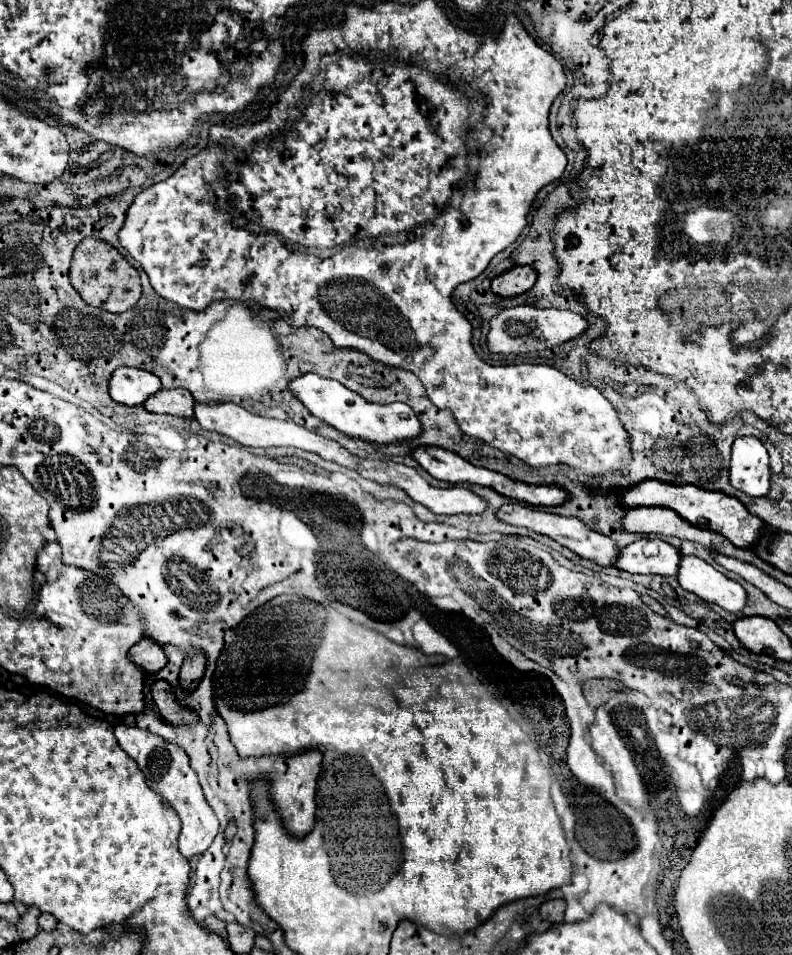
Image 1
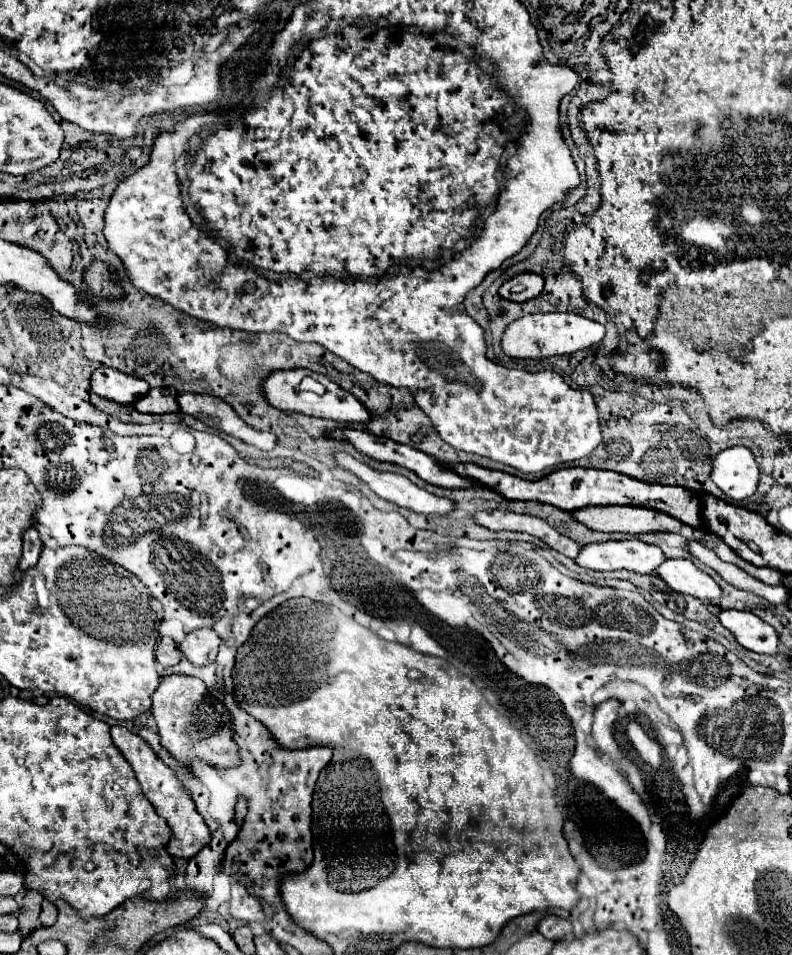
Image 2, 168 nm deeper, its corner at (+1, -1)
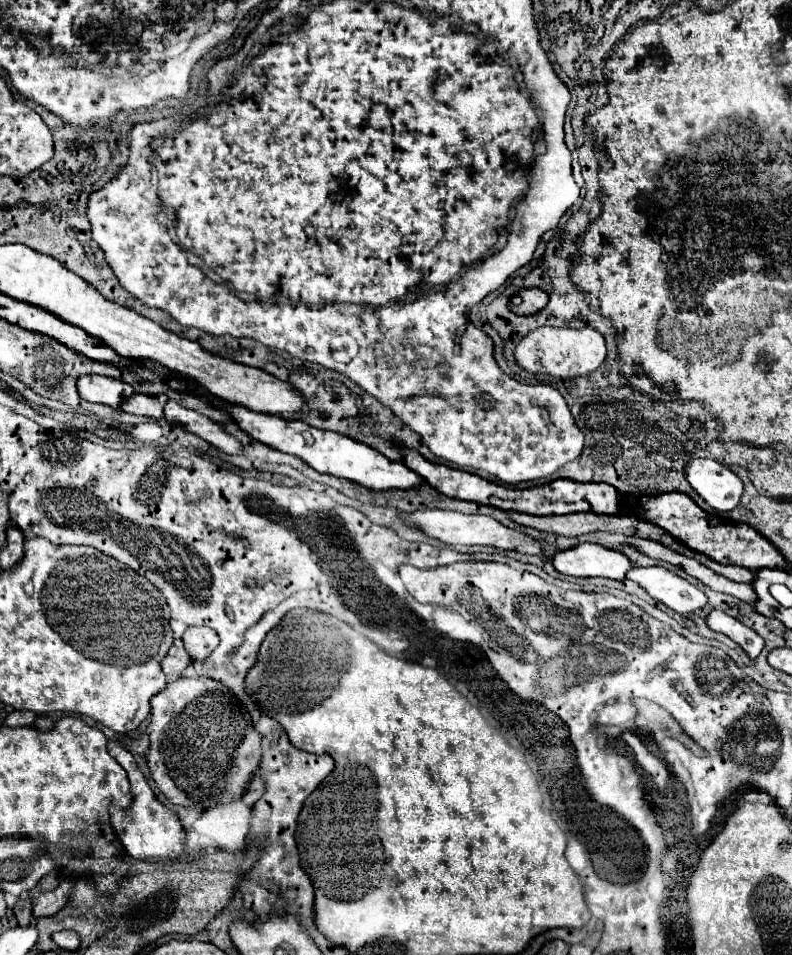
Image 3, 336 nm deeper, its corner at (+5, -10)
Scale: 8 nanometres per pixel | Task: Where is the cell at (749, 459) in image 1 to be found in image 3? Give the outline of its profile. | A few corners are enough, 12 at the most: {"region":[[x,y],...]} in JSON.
{"region":[[691,460],[687,480],[717,512],[737,508],[743,480],[715,460]]}

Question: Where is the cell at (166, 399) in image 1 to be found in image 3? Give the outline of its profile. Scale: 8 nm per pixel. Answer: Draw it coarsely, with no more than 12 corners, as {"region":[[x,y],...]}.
{"region":[[135,394],[123,412],[163,418],[167,396]]}

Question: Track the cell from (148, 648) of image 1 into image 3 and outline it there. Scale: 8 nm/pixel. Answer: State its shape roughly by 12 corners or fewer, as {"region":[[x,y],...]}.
{"region":[[181,642],[169,648],[161,668],[167,676],[179,676],[191,658]]}

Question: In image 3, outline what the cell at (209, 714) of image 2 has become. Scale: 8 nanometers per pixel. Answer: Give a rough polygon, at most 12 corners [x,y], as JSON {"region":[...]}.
{"region":[[223,684],[151,698],[147,754],[169,802],[239,800],[261,758]]}

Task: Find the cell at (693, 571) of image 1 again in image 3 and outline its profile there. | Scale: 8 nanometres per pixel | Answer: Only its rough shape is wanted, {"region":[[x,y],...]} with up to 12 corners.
{"region":[[663,566],[627,578],[677,614],[707,604],[699,586]]}

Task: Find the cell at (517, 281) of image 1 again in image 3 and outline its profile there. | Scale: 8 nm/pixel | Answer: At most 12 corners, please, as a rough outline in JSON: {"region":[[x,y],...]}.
{"region":[[539,288],[519,292],[523,302],[509,306],[515,314],[535,314],[545,308],[547,294]]}

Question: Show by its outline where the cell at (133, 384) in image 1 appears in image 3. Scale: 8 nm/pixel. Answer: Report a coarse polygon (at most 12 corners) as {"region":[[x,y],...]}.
{"region":[[81,376],[77,390],[87,402],[119,408],[135,390],[127,382]]}

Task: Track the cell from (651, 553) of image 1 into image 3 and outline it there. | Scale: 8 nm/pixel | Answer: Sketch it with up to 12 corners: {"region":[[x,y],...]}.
{"region":[[599,544],[557,552],[557,572],[623,580],[635,568]]}

